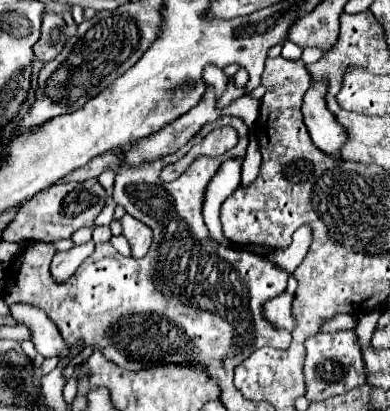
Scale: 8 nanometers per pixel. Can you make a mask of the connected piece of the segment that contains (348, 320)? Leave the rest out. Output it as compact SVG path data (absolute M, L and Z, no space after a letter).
M336 315L330 321L322 325L322 331L340 331L340 329L354 329L358 323L356 317L352 315Z

